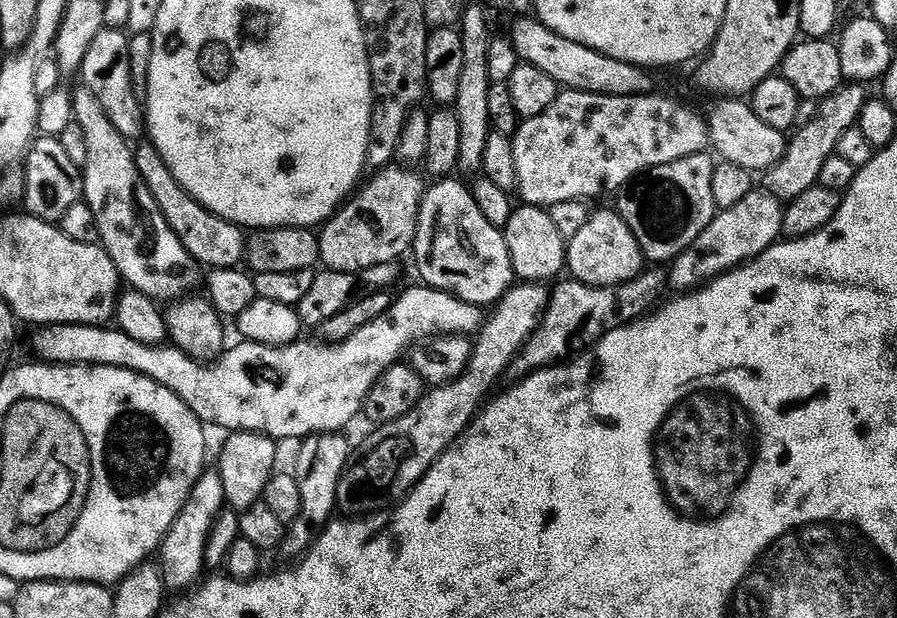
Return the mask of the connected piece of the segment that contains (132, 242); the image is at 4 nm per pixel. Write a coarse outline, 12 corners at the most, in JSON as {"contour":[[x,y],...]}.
{"contour":[[86,87],[84,194],[129,289],[174,302],[201,283],[133,145]]}

